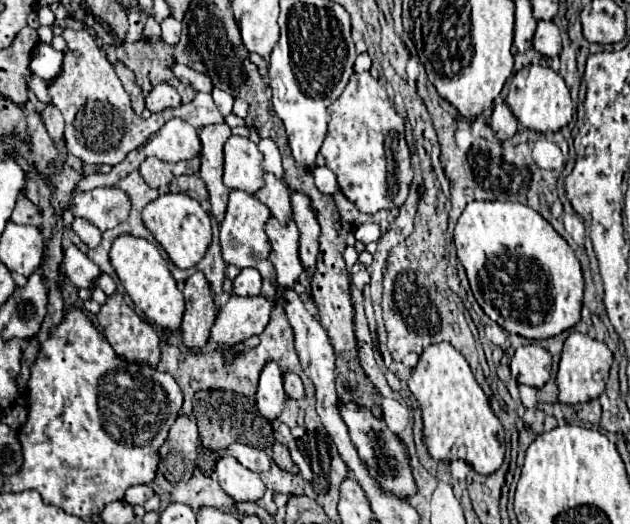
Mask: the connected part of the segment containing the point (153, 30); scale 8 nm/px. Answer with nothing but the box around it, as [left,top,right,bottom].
[142,17,161,41]

